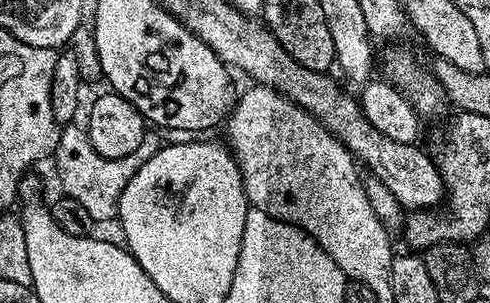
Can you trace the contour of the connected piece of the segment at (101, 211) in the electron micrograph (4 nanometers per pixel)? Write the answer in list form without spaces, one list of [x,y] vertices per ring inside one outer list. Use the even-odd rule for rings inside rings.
[[[66,128],[59,133],[58,144],[52,153],[56,176],[64,190],[63,195],[76,201],[79,209],[85,211],[86,217],[91,221],[106,220],[109,216],[111,219],[115,215],[115,207],[118,205],[118,198],[123,192],[124,186],[136,174],[136,170],[140,170],[145,162],[148,162],[148,159],[152,158],[152,155],[162,147],[161,135],[152,130],[147,131],[142,140],[154,140],[154,144],[146,144],[146,148],[138,146],[129,155],[116,160],[105,159],[96,154],[90,136],[84,128],[72,129]]]

